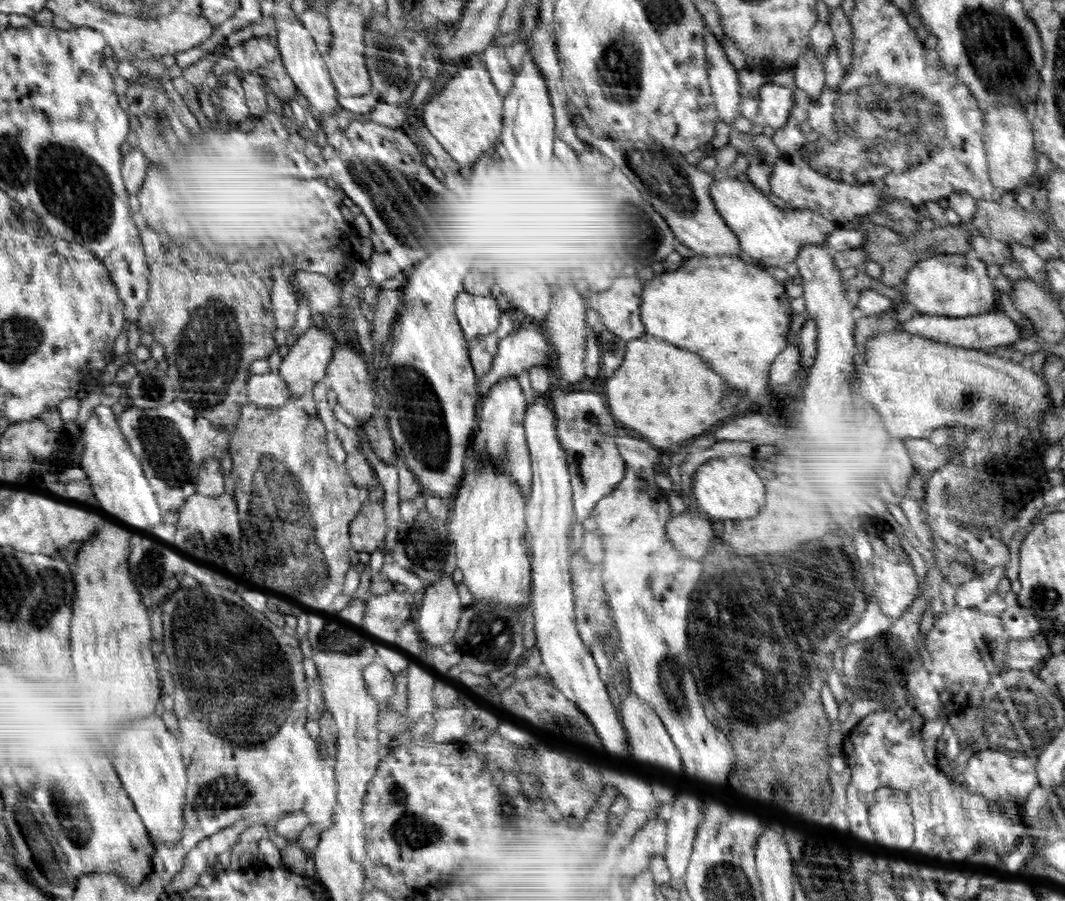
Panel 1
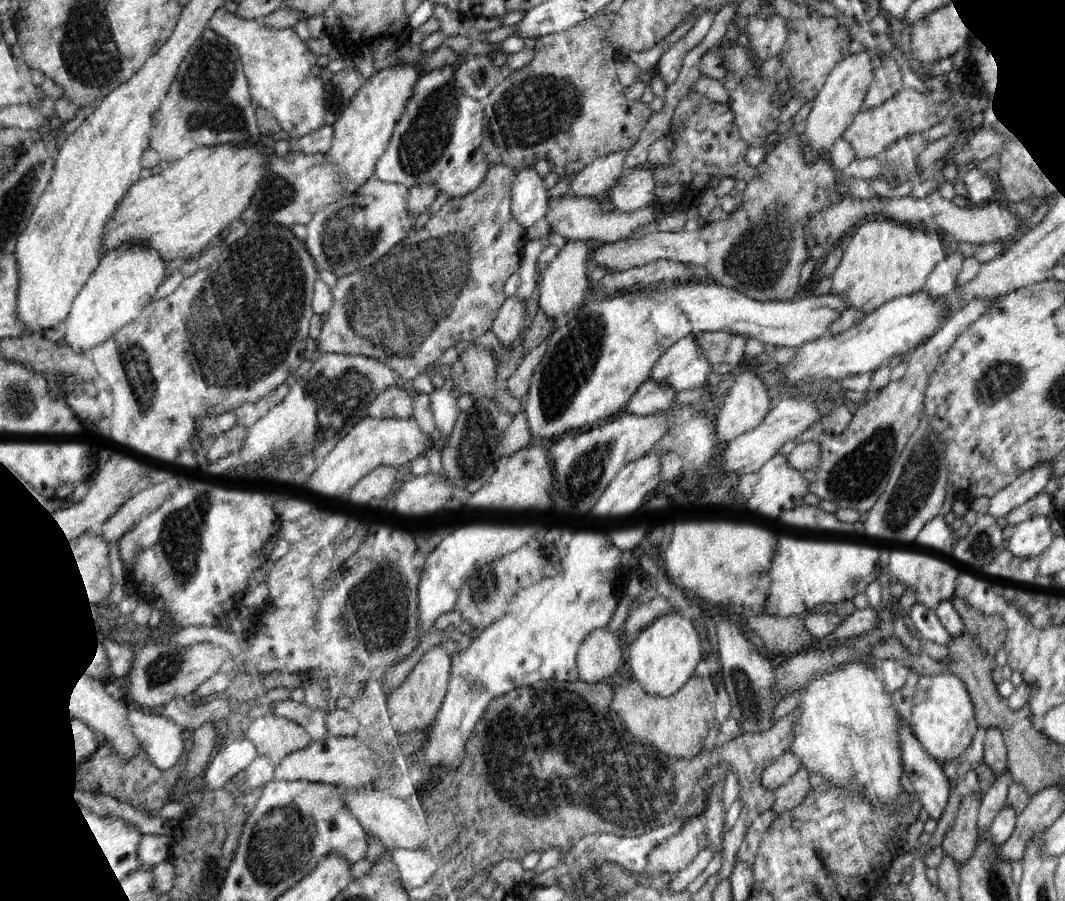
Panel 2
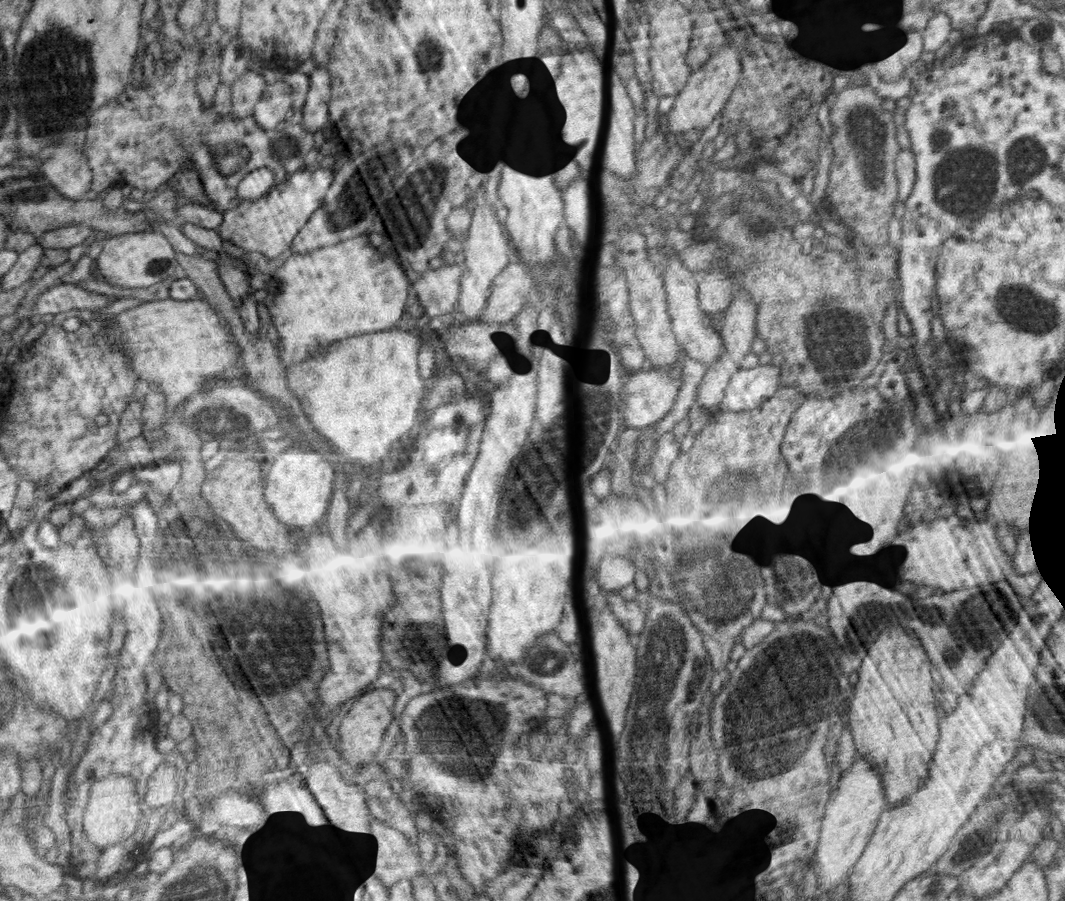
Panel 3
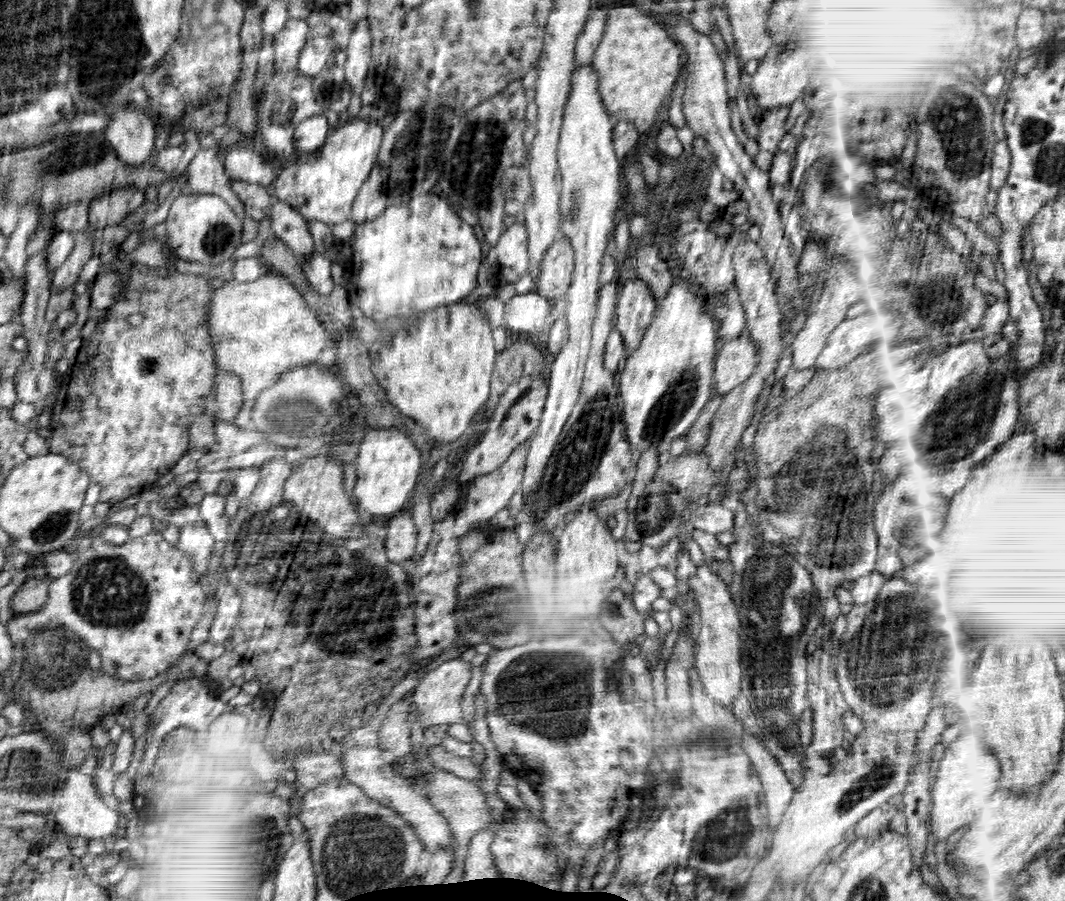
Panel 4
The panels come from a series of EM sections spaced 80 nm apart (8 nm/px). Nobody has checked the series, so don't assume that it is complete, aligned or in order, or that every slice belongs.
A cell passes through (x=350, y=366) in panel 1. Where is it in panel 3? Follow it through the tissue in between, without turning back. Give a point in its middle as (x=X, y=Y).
(x=649, y=395)

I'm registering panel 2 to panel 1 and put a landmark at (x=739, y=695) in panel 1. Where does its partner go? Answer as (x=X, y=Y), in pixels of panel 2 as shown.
(x=501, y=762)

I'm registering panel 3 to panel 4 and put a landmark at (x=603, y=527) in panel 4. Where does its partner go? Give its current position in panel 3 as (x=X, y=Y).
(x=548, y=573)

